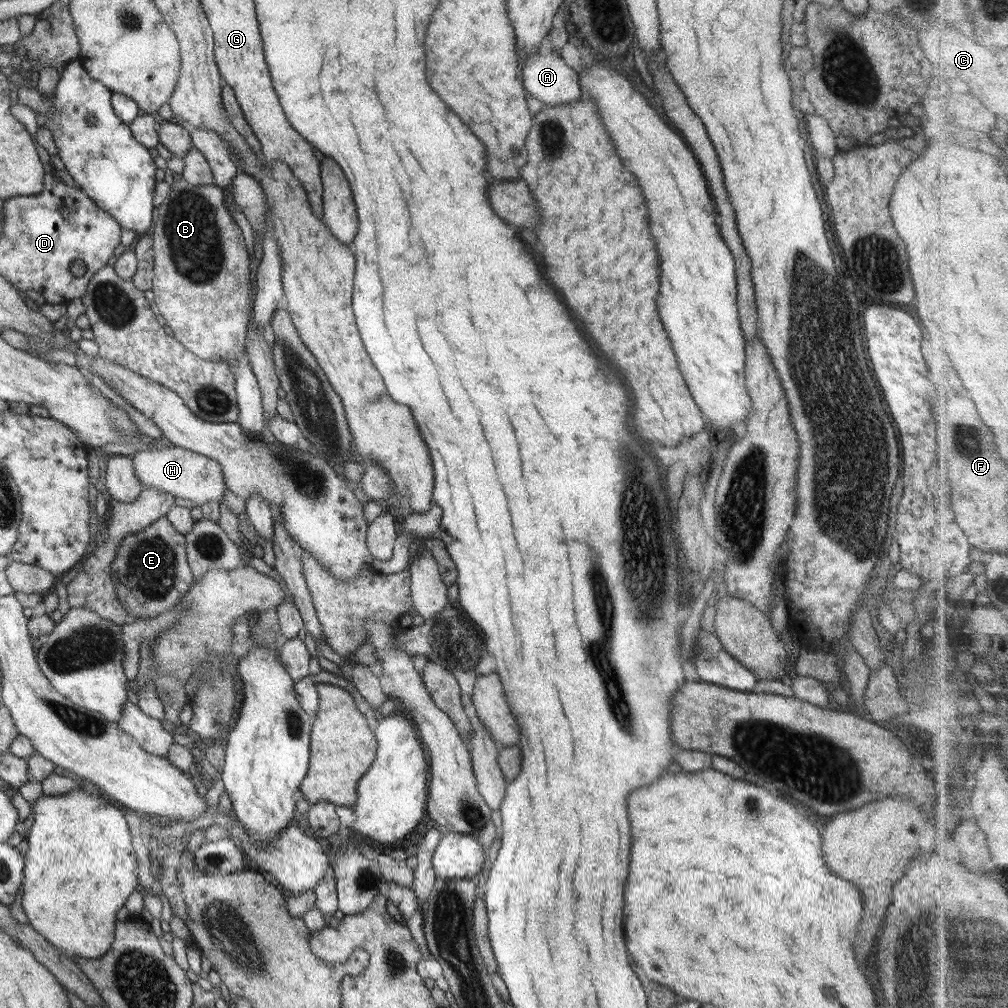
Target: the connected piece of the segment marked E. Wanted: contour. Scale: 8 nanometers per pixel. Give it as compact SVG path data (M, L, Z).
M166 517L143 530L124 534L110 570L116 599L130 618L151 619L176 608L195 581L188 567L185 548L184 535L175 532Z

